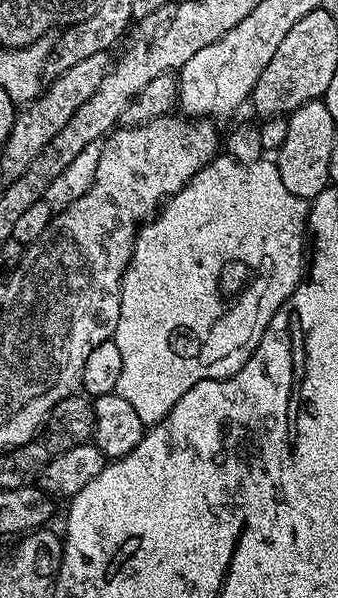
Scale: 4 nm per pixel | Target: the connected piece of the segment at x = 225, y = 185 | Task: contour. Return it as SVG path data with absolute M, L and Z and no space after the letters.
M226 154L216 155L177 195L167 197L159 211L140 227L135 236L131 264L125 270L121 282L121 314L117 318L113 337L117 351L121 353L121 378L117 378L115 391L121 398L125 398L125 402L129 402L129 406L133 406L137 418L141 418L145 426L166 418L169 410L181 402L181 394L197 386L197 382L223 380L226 376L237 374L237 370L249 362L253 350L257 350L257 342L261 342L261 334L265 334L273 314L277 314L279 307L286 302L289 294L293 294L305 275L305 233L309 204L297 194L289 194L285 182L281 182L278 163L274 159L267 159L260 158L252 164L241 164Z

